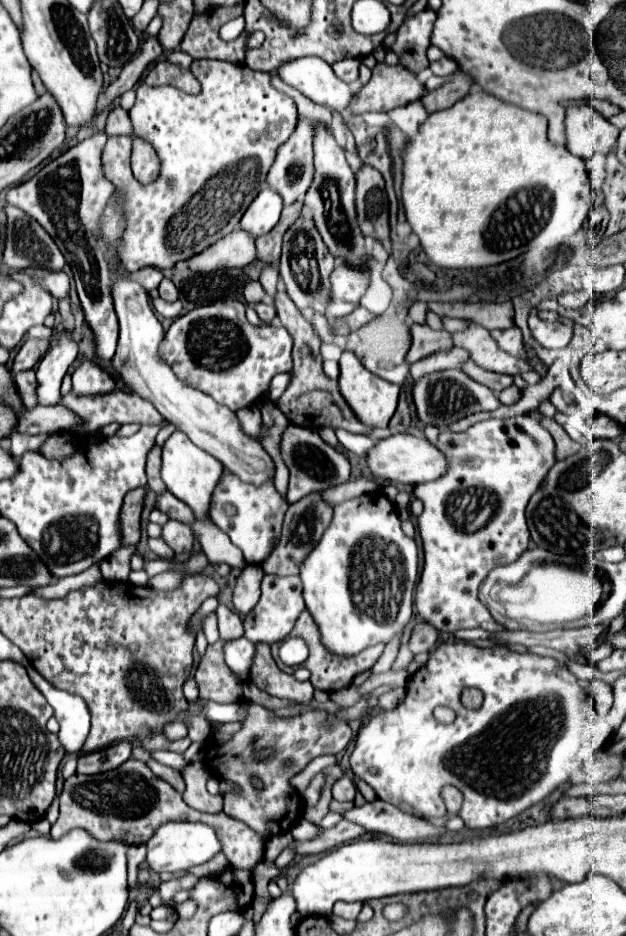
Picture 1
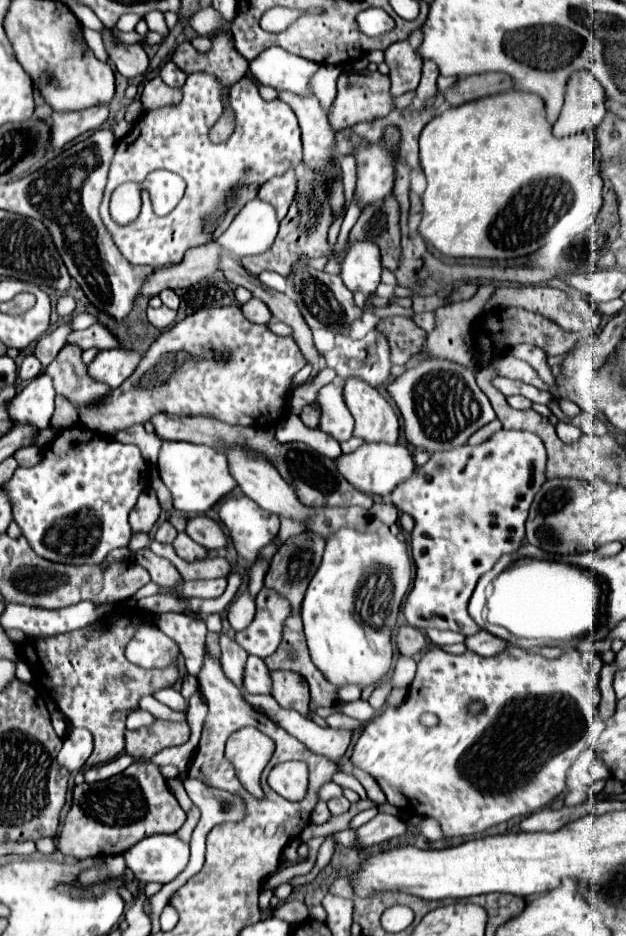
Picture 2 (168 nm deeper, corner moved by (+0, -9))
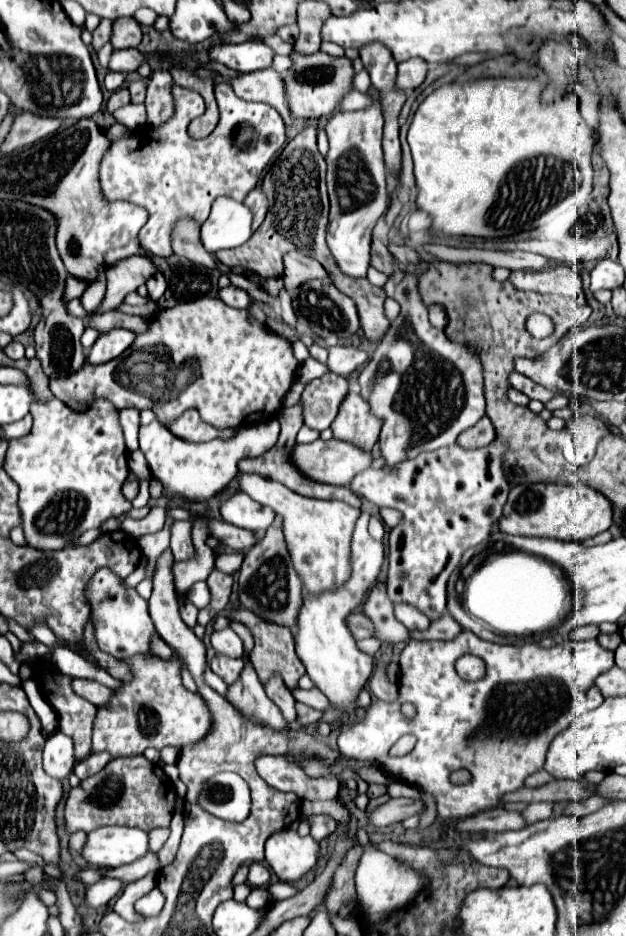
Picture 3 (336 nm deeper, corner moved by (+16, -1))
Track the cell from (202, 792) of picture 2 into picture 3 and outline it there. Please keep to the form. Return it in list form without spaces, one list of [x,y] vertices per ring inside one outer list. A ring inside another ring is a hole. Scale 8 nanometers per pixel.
[[[218,773],[200,793],[200,805],[226,821],[244,821],[250,811],[250,789],[236,773]]]

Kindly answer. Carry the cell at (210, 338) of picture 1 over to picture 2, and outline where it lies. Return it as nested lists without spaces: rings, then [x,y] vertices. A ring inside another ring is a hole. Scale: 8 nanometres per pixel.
[[[240,307],[202,309],[166,329],[150,345],[136,371],[118,389],[110,391],[102,405],[82,409],[80,417],[84,425],[96,433],[116,433],[134,423],[144,423],[160,411],[174,415],[210,413],[228,425],[274,427],[286,405],[288,383],[304,365],[306,361],[292,337],[278,337],[268,331],[266,325],[250,323]]]

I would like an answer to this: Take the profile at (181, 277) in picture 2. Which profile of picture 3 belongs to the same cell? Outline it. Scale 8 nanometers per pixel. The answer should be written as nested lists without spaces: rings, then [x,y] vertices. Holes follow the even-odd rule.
[[[140,255],[128,257],[128,261],[120,261],[120,265],[112,265],[112,269],[106,269],[108,277],[106,295],[94,313],[104,313],[120,307],[122,299],[130,291],[136,291],[140,285],[144,285],[154,273],[156,265],[152,265],[152,261]]]

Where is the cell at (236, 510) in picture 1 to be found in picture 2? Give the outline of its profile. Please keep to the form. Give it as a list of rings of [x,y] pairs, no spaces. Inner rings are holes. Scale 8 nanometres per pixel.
[[[230,493],[226,495],[222,501],[220,501],[220,509],[218,509],[218,521],[226,527],[230,539],[232,539],[232,545],[236,549],[236,553],[254,563],[260,555],[260,551],[276,537],[278,529],[280,529],[280,519],[278,515],[274,513],[268,513],[264,509],[260,509],[250,497],[246,495],[238,495],[238,493]]]

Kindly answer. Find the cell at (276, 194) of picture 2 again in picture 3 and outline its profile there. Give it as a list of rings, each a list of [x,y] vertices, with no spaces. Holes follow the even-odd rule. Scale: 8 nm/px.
[[[258,187],[258,189],[248,193],[248,197],[244,199],[244,205],[248,205],[248,209],[252,209],[252,213],[254,213],[254,227],[252,229],[256,231],[262,225],[266,213],[268,213],[268,199],[262,193],[262,189]]]

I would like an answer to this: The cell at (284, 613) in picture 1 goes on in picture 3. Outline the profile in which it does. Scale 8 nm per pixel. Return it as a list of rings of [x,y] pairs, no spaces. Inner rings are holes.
[[[230,627],[222,631],[214,631],[210,637],[210,643],[216,653],[228,655],[228,657],[242,657],[242,639],[230,631]]]

